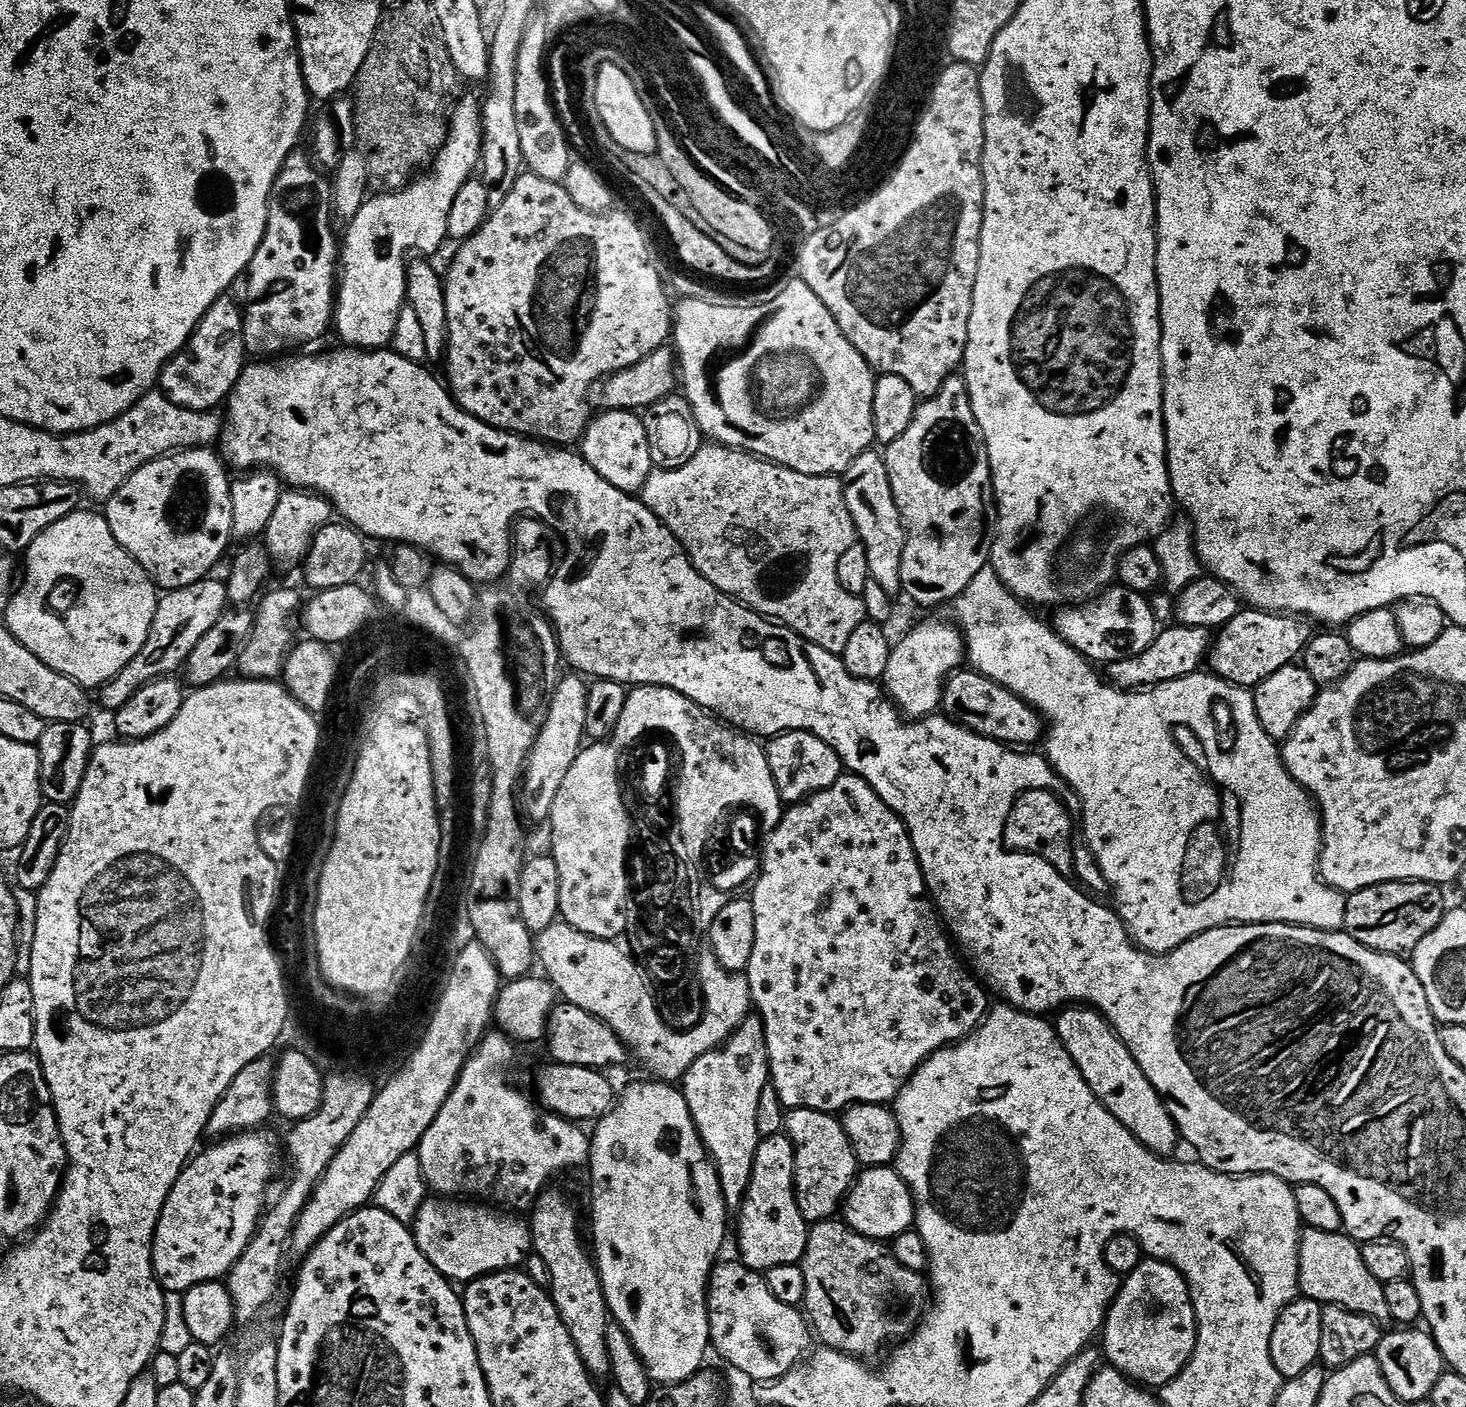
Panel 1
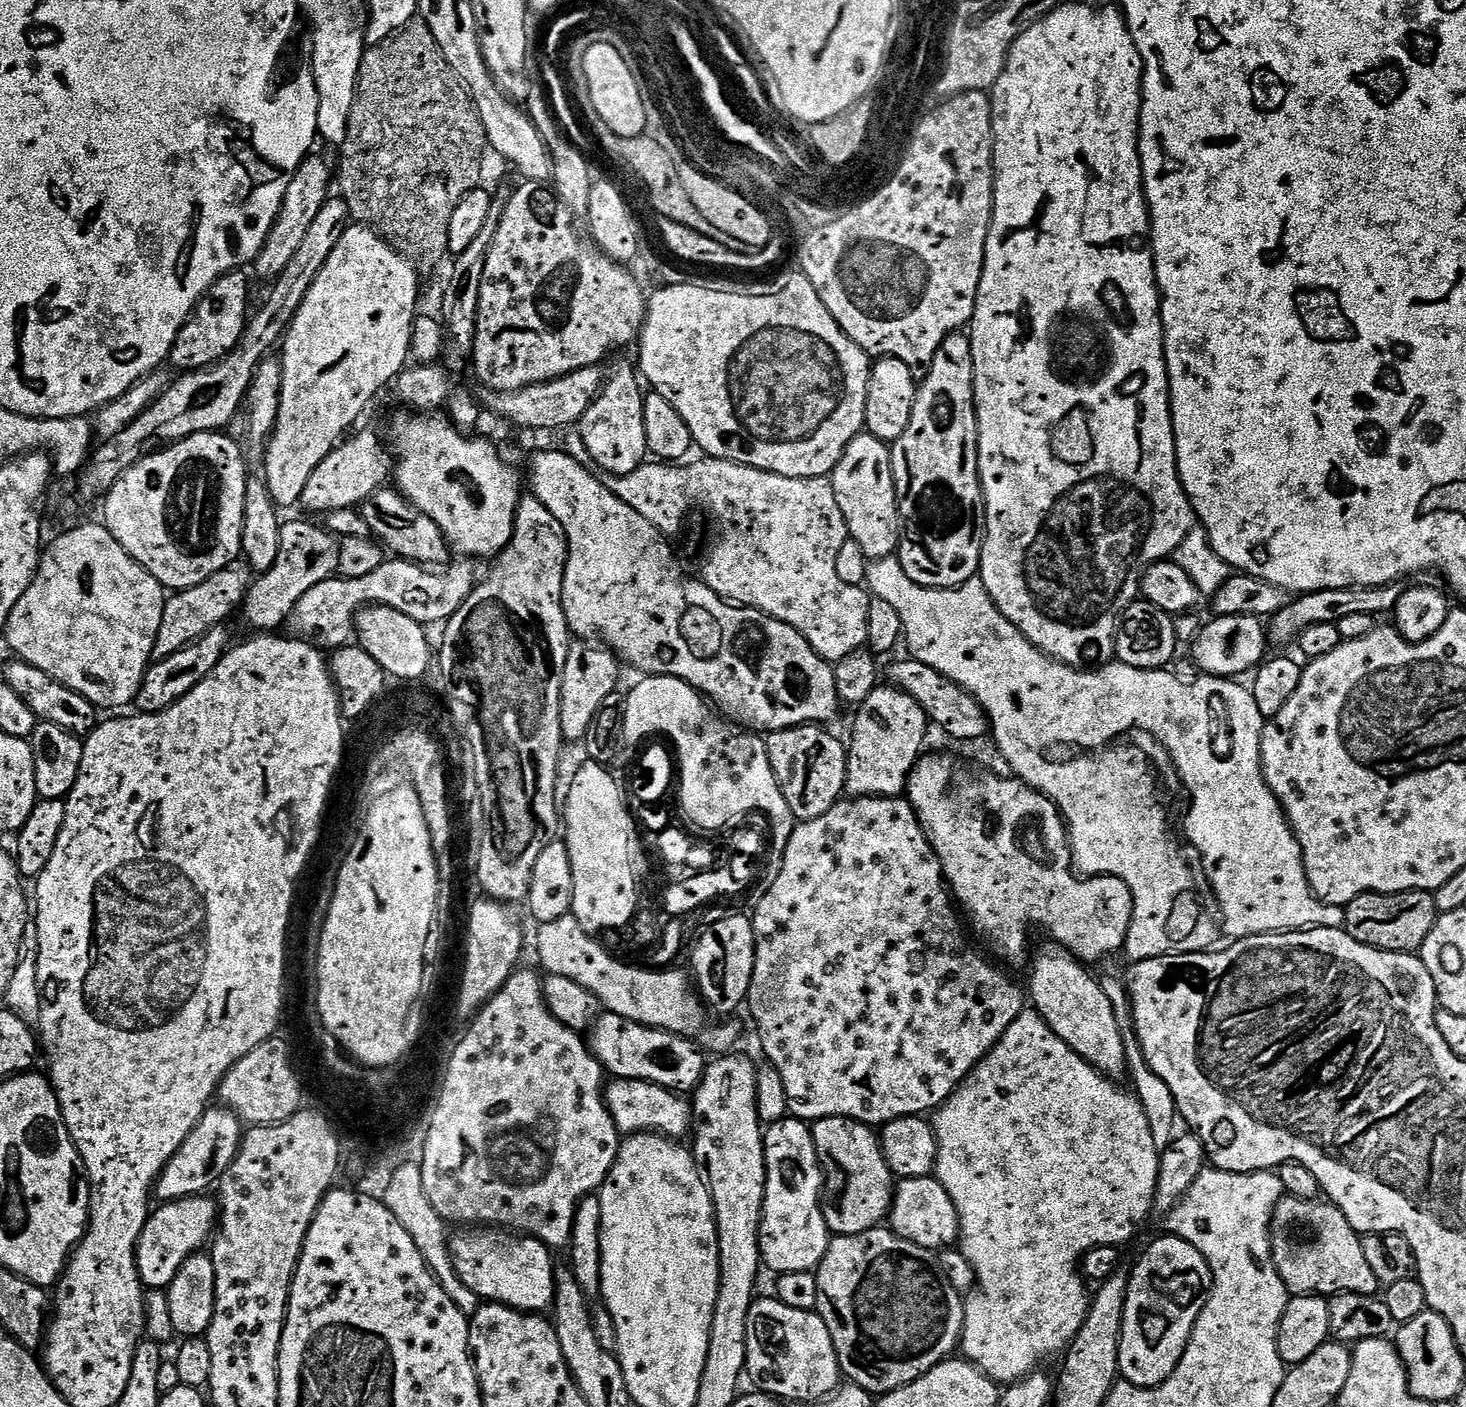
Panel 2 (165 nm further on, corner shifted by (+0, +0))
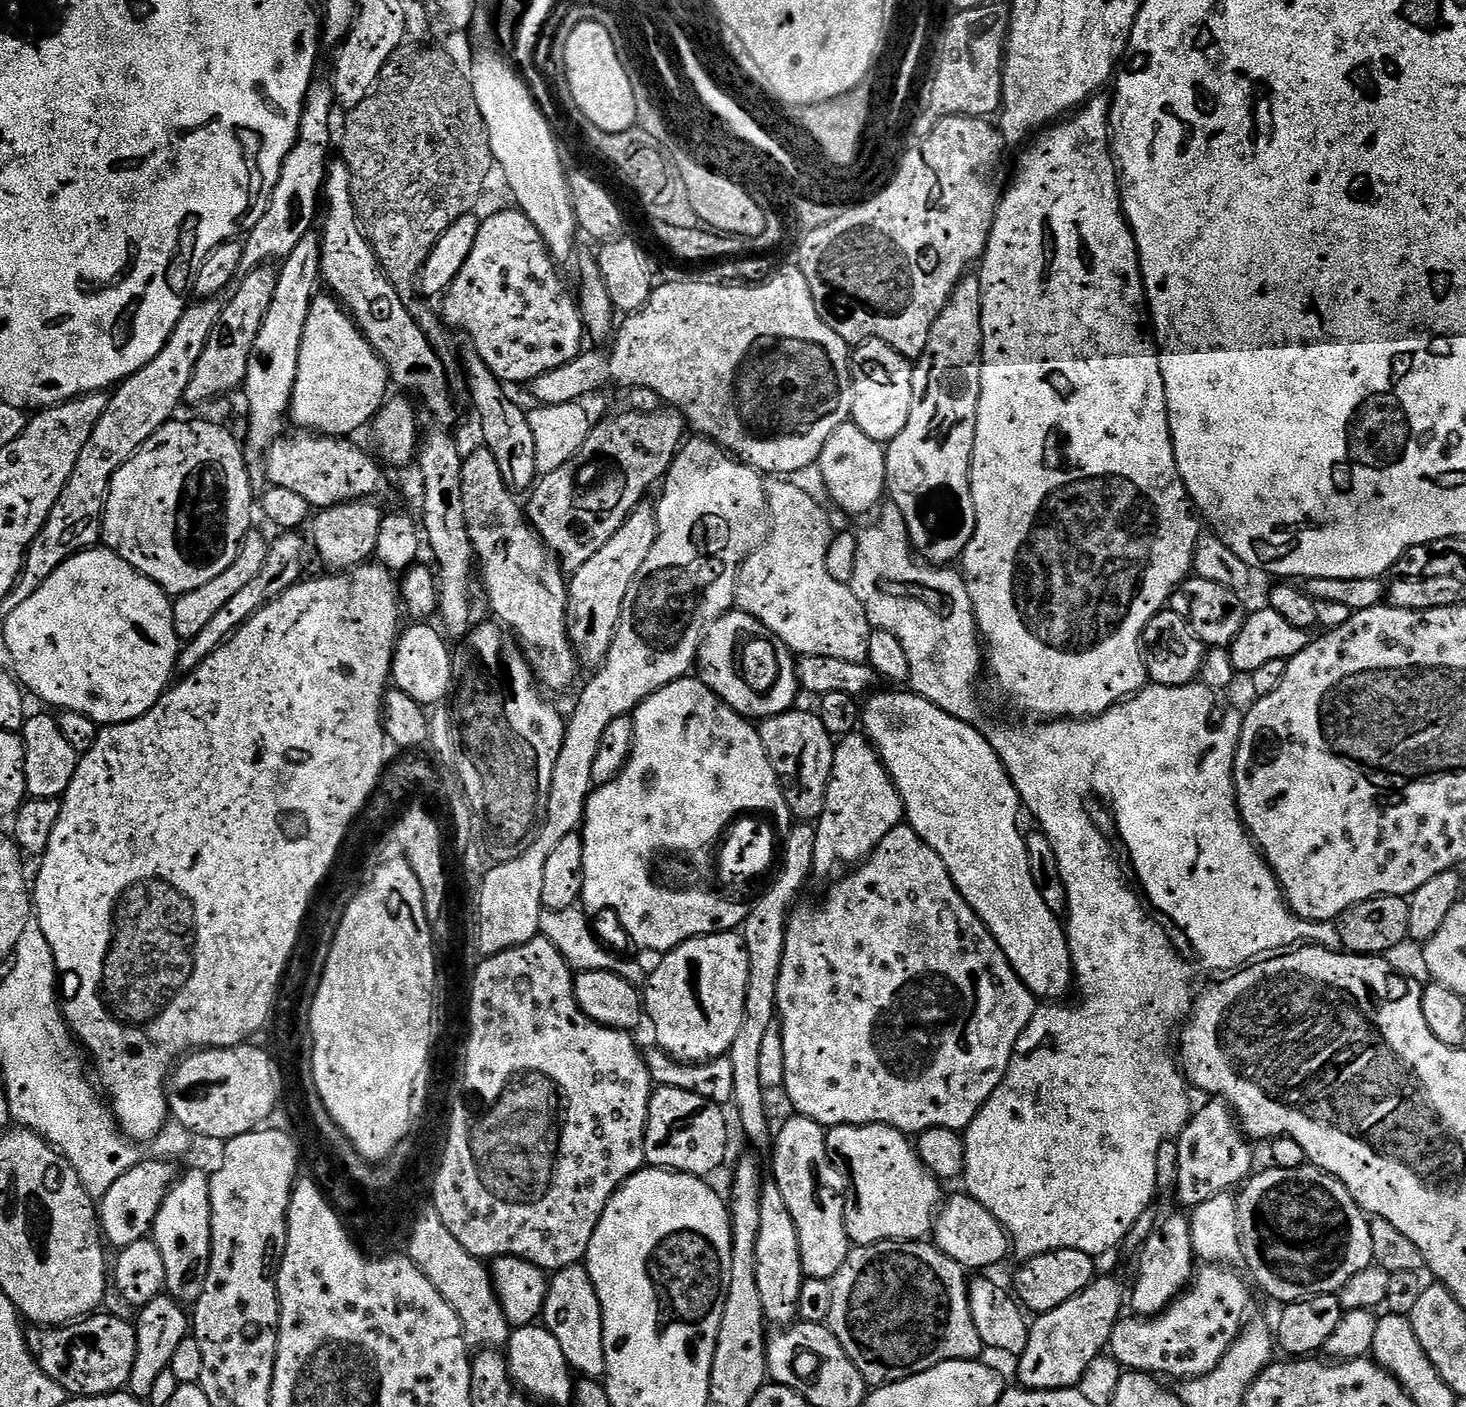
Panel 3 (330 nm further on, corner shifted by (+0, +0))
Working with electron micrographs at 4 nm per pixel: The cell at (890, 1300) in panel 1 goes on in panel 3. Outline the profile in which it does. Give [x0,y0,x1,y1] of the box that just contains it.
[827,1240,985,1385]

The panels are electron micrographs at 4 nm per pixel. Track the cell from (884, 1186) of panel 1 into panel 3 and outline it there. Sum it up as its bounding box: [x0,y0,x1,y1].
[932,1192,1011,1271]

